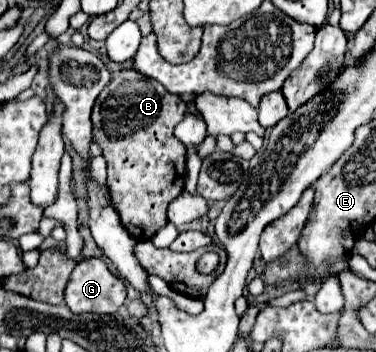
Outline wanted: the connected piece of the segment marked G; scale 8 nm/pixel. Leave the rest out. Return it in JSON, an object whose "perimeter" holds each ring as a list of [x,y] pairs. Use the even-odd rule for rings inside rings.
{"perimeter":[[[90,257],[90,259],[82,259],[82,261],[76,263],[76,267],[74,267],[72,275],[70,275],[70,281],[66,285],[64,297],[66,297],[66,305],[74,313],[106,313],[106,315],[114,315],[126,303],[126,283],[124,283],[124,279],[112,275],[102,259]]]}

